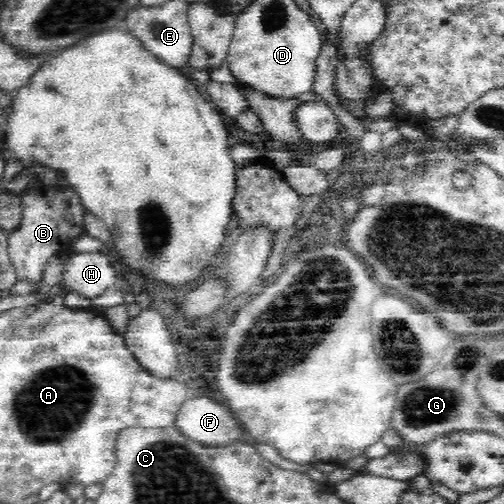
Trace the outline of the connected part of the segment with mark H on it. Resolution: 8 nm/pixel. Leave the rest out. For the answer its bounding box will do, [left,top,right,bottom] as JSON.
[62,250,117,299]

